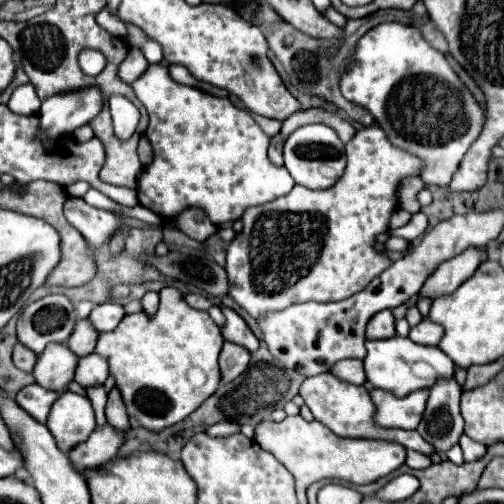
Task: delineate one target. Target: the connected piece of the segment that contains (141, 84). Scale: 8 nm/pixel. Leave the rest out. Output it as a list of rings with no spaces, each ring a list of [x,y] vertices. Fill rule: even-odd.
[[[150,64],[148,70],[132,82],[132,90],[148,110],[150,124],[146,138],[154,150],[152,162],[144,166],[138,180],[138,200],[164,220],[172,220],[188,208],[200,208],[206,212],[212,224],[220,226],[224,222],[238,220],[248,206],[272,202],[274,198],[286,196],[294,188],[290,172],[286,168],[274,166],[268,160],[266,150],[270,138],[260,130],[246,110],[232,106],[232,102],[226,98],[214,98],[196,88],[174,82],[166,64]]]

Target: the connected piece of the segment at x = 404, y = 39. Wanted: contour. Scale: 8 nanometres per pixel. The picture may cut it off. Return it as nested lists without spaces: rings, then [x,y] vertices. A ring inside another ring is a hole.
[[[398,22],[380,24],[358,40],[354,48],[354,58],[338,76],[338,84],[340,84],[342,96],[348,102],[354,102],[366,108],[374,116],[374,120],[380,124],[380,128],[386,132],[388,140],[394,146],[422,160],[420,178],[424,180],[424,184],[448,186],[462,156],[466,154],[470,144],[478,138],[484,124],[484,110],[476,104],[472,94],[460,82],[456,72],[446,62],[444,54],[434,50],[416,28],[404,26]]]

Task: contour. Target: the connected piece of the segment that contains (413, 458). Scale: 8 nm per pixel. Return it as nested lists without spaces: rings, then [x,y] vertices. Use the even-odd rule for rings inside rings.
[[[408,450],[408,458],[406,458],[406,464],[410,468],[428,468],[432,462],[428,456],[422,456],[420,452],[414,452],[414,450]]]

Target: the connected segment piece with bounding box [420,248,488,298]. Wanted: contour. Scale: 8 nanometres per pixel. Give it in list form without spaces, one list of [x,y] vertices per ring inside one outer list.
[[[466,248],[462,254],[444,260],[436,272],[424,282],[422,294],[436,298],[440,294],[450,294],[454,292],[466,278],[470,278],[476,268],[488,260],[488,254],[484,248]]]

